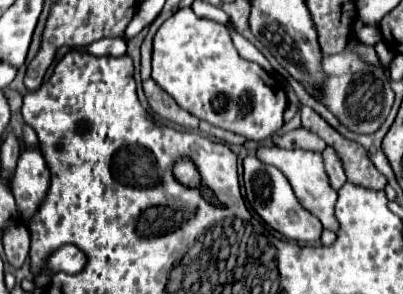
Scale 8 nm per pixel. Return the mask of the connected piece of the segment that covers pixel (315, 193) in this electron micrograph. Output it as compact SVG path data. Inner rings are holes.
M259 147L257 149L257 159L267 163L267 165L273 165L277 167L285 177L287 181L291 183L299 203L309 211L313 213L321 223L323 227L335 231L337 229L337 221L333 217L333 207L335 207L335 199L337 199L337 193L331 189L329 185L329 179L325 175L325 169L323 169L323 159L319 153L311 153L311 151L303 151L303 149L281 149L281 147Z

